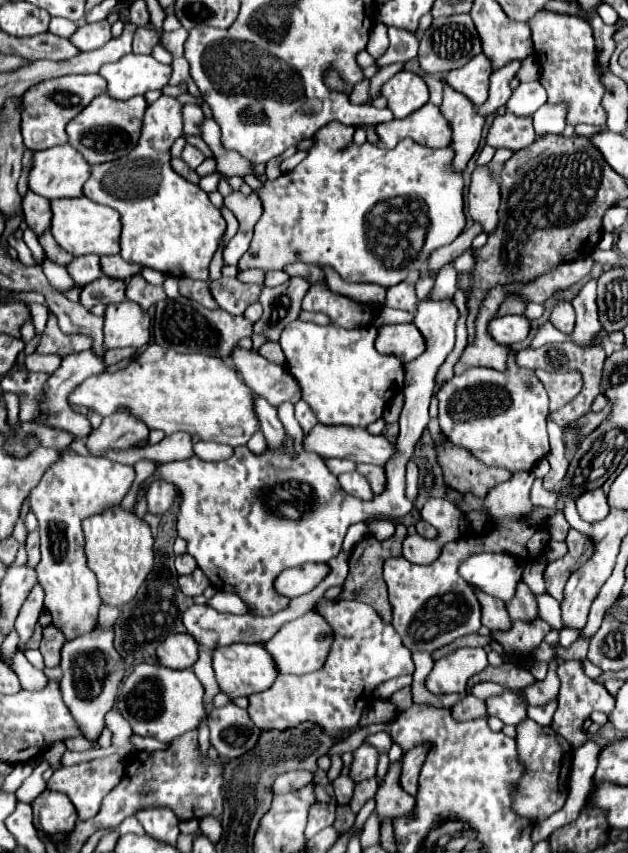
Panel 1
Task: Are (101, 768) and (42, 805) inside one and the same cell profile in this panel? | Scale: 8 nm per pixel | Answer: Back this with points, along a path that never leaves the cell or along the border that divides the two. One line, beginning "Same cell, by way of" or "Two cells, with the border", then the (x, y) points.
Two cells, with the border (47, 789), (67, 795), (71, 799), (71, 802), (75, 805), (78, 814), (78, 819)

